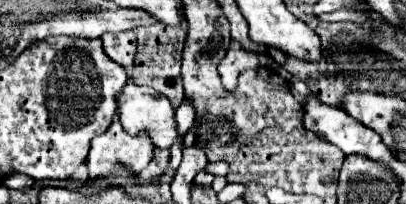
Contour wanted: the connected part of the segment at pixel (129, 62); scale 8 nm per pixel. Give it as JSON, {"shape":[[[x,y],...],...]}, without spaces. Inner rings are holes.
{"shape":[[[134,31],[104,33],[102,43],[104,43],[106,55],[112,61],[122,65],[124,69],[130,69],[134,65],[134,57],[136,57],[136,35],[134,35]]]}

